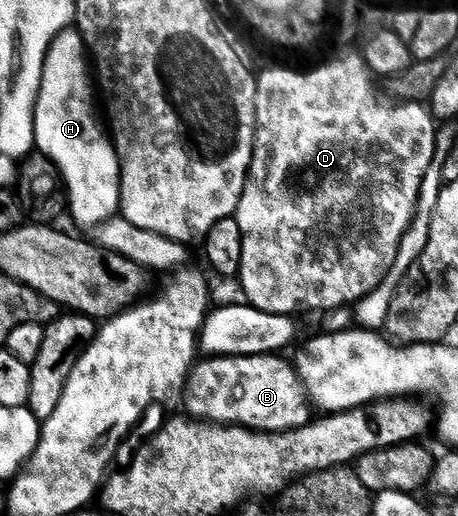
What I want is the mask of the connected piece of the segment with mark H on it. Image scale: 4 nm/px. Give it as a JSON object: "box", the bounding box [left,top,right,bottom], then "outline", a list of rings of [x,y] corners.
{"box":[35,30,120,229],"outline":[[[68,30],[59,32],[57,38],[49,46],[47,57],[43,63],[43,77],[39,86],[39,97],[35,103],[35,148],[42,155],[45,155],[55,163],[55,167],[59,169],[62,187],[65,189],[65,200],[69,205],[69,216],[76,220],[83,228],[98,229],[100,224],[105,224],[110,220],[116,219],[117,213],[120,211],[119,206],[119,156],[115,152],[115,145],[109,139],[108,133],[105,131],[104,121],[95,113],[95,100],[97,104],[97,92],[93,87],[93,76],[89,71],[89,53],[87,45],[83,43],[83,36],[78,30]]]}

